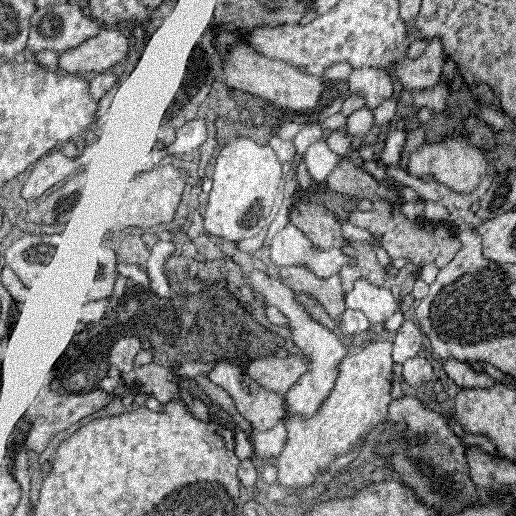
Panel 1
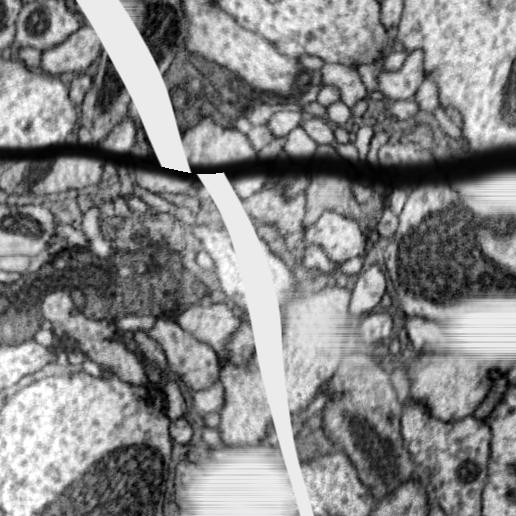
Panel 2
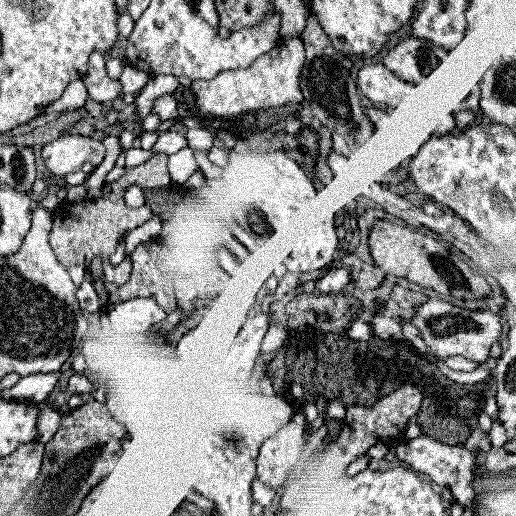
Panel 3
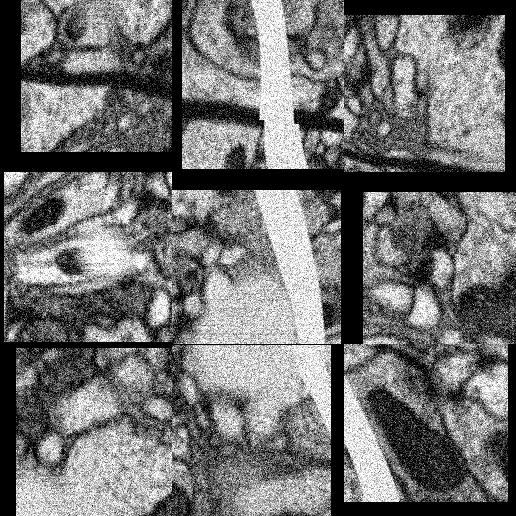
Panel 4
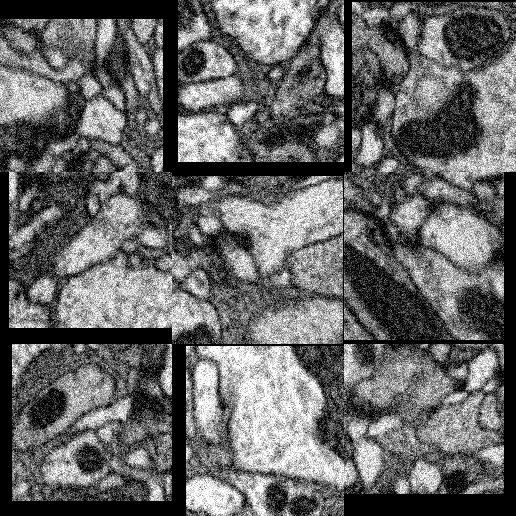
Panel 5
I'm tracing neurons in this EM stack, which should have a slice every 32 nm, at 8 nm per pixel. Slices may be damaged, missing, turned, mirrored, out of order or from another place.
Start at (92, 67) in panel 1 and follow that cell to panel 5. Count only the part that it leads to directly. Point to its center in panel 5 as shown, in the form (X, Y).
(195, 97)

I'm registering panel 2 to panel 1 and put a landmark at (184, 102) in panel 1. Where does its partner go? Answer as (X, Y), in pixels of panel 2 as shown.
(117, 92)

